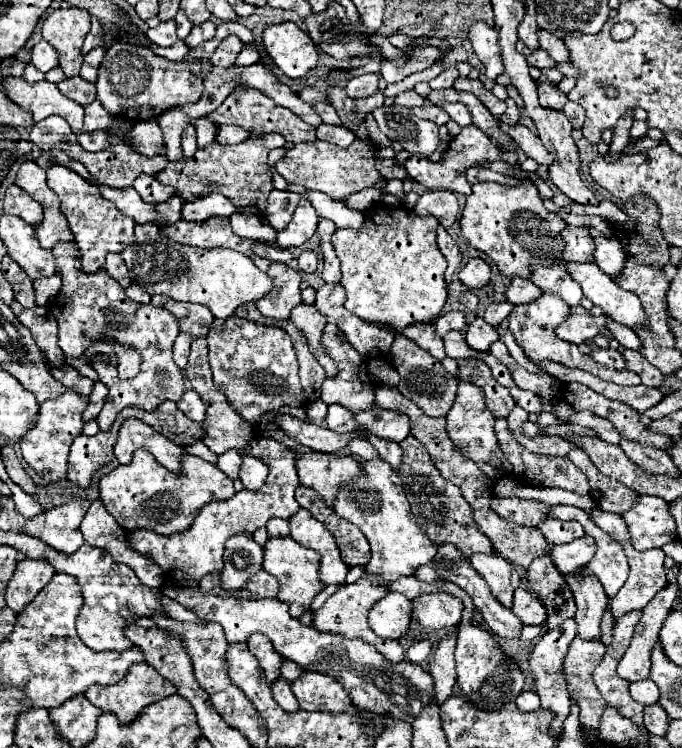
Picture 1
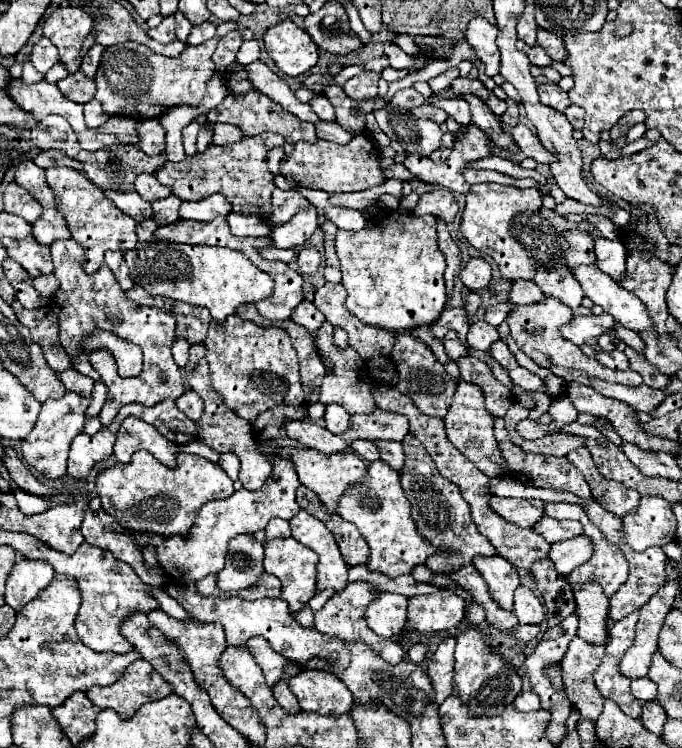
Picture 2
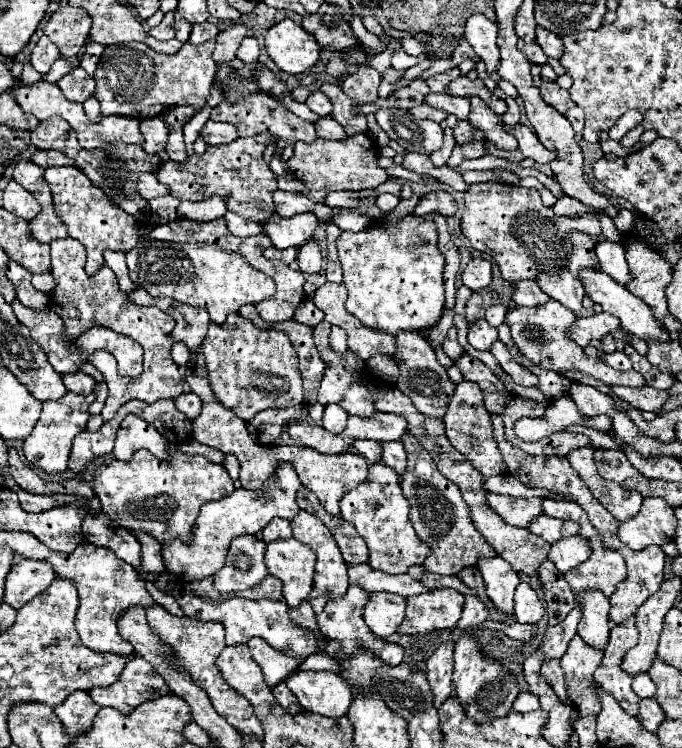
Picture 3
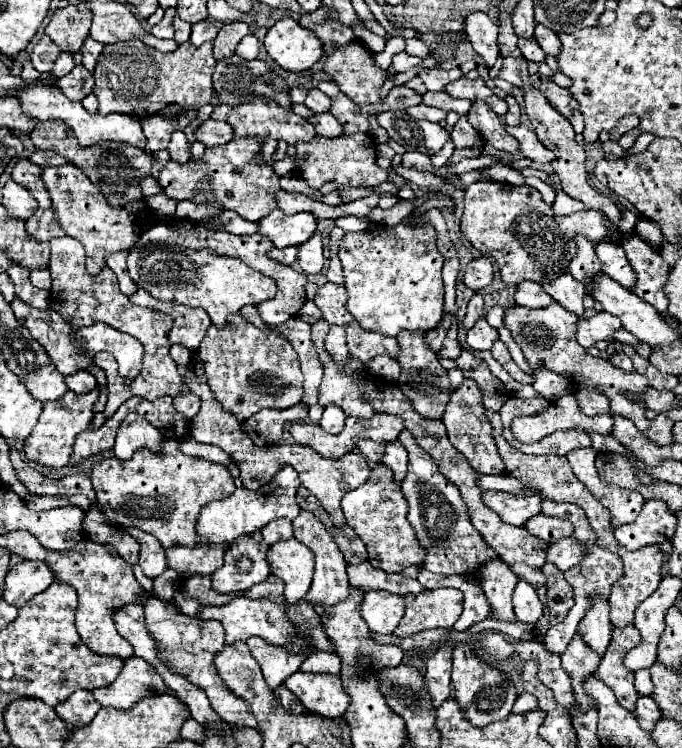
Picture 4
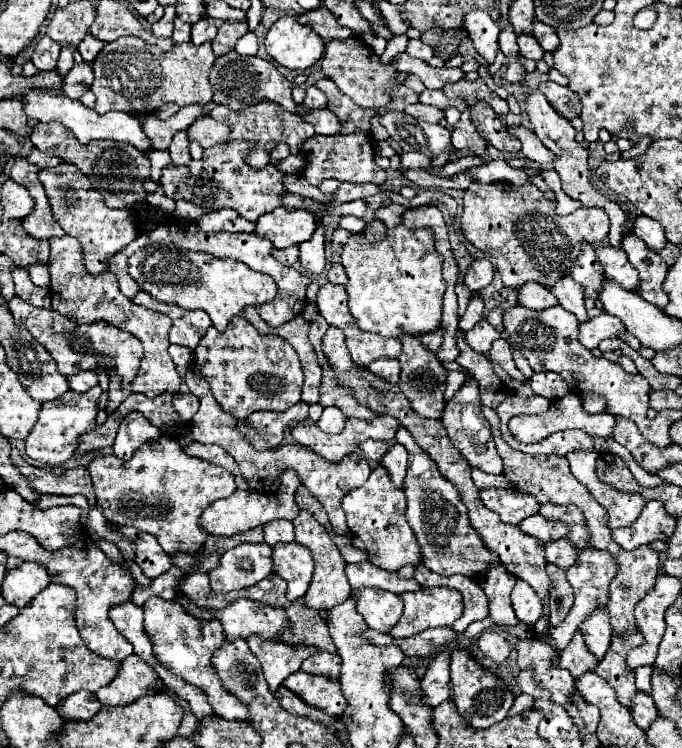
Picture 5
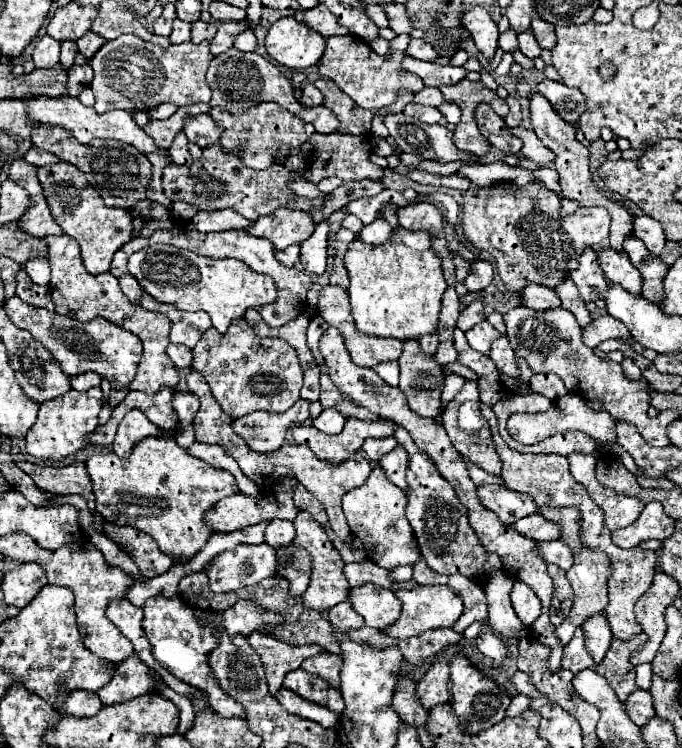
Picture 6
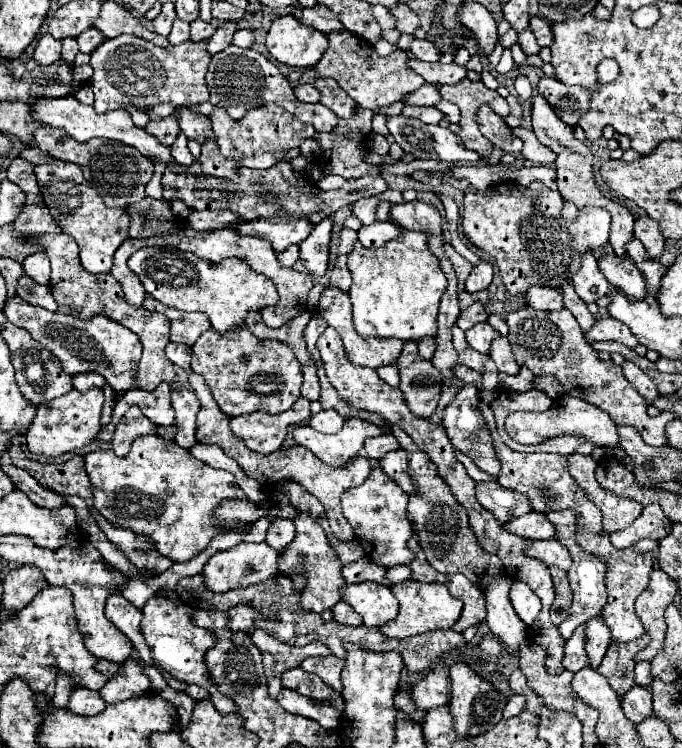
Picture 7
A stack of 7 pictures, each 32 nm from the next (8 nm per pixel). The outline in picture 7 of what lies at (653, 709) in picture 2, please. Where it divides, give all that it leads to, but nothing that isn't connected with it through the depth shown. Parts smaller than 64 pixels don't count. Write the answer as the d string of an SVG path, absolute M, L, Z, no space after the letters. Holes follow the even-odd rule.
M634 686L626 692L622 700L622 710L628 720L634 724L640 724L640 720L646 720L652 714L652 694L646 688Z

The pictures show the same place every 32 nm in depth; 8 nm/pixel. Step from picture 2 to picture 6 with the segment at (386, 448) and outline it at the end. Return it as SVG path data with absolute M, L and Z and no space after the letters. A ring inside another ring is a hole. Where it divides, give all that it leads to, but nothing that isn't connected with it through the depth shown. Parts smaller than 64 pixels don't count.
M400 444L388 452L388 456L384 456L380 460L380 466L386 470L386 476L392 484L396 484L398 488L402 490L408 490L408 484L406 484L406 464L408 464L408 458L406 458L406 452L404 448L400 448Z

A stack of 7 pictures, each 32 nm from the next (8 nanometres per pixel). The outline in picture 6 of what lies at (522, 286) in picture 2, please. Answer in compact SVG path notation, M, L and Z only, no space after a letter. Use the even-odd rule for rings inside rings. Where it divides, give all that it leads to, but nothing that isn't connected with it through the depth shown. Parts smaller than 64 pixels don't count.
M528 284L528 288L524 288L524 292L520 294L522 294L522 304L532 310L550 310L560 306L560 298L556 296L556 292L546 286Z

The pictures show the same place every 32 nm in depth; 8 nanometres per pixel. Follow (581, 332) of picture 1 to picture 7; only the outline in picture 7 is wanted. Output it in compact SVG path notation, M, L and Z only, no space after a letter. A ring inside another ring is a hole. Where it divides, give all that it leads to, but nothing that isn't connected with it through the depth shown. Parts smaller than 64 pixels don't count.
M596 318L594 326L586 332L586 342L594 344L600 340L616 340L616 342L626 344L628 348L636 348L638 344L636 336L616 318Z

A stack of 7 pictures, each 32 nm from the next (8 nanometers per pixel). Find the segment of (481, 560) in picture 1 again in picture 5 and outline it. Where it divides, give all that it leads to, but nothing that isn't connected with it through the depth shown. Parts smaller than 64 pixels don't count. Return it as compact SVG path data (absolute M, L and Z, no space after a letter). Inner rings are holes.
M500 562L492 564L492 568L488 568L488 572L484 574L482 588L490 602L490 618L500 626L518 624L510 602L510 592L514 584L516 576L512 576Z

